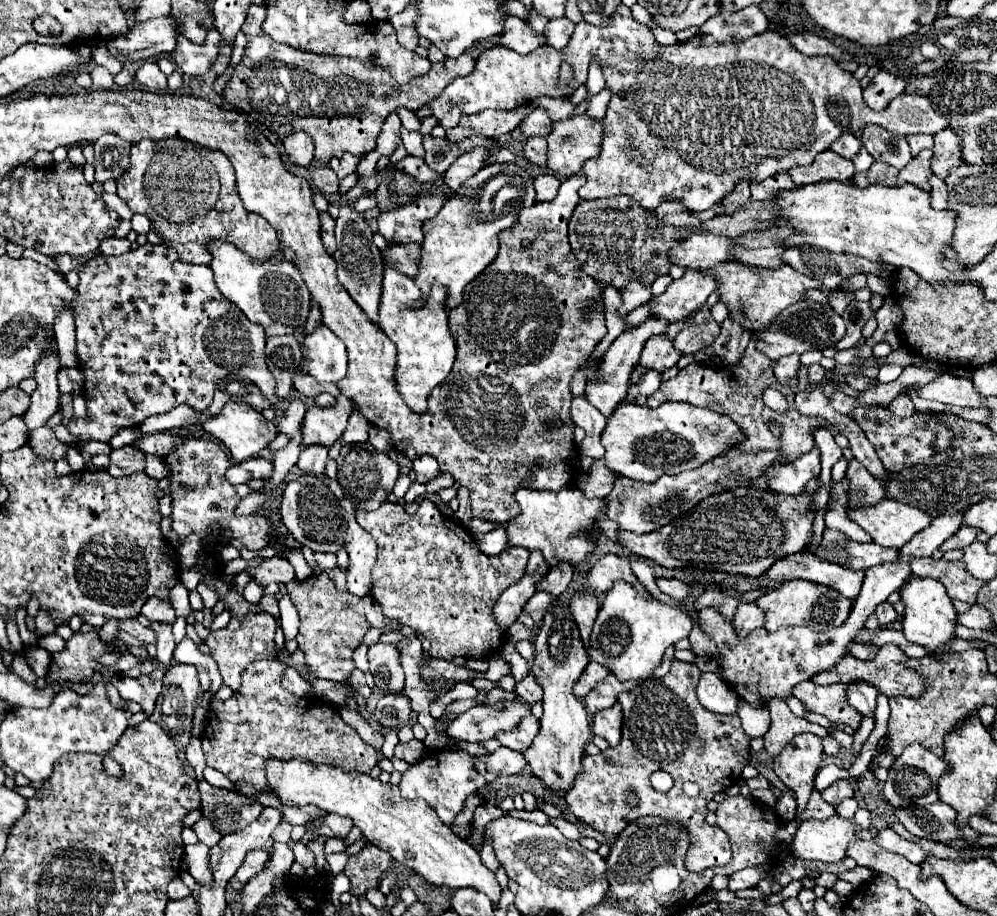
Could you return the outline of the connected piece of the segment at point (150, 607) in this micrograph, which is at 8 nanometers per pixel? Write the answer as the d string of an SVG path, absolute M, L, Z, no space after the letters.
M148 598L148 602L142 606L142 616L146 616L150 622L168 622L168 624L172 624L176 620L176 610L174 610L170 600Z

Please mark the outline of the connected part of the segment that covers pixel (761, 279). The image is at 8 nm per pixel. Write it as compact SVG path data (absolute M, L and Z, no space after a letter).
M724 262L706 270L718 280L718 290L722 302L728 304L730 312L744 324L748 330L768 330L768 326L780 316L780 312L800 300L806 300L808 290L822 290L822 284L816 278L808 278L794 270L792 266L782 266L780 270L768 270L758 266L742 266L738 262Z

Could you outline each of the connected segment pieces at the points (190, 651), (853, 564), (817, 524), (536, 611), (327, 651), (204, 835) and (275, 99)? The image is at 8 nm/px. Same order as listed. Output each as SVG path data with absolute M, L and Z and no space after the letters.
M188 636L176 646L174 650L174 660L180 662L180 664L192 664L192 666L198 666L198 670L206 670L210 674L210 690L218 690L222 686L222 676L220 672L216 670L216 662L214 658L210 656L204 656L198 648L198 644L194 644Z
M848 542L848 568L852 570L868 570L878 564L896 562L900 558L900 552L894 548L884 548L874 542L860 544L860 542Z
M830 498L830 502L826 504L826 508L822 508L822 510L818 510L816 512L816 516L814 516L814 538L812 538L812 542L808 544L808 548L806 548L807 552L813 553L816 548L816 544L820 544L820 534L824 532L824 514L828 512L828 508L830 508L830 504L832 504L832 498Z
M538 590L538 592L536 592L536 594L526 602L524 610L530 612L530 616L534 618L536 626L540 626L544 614L550 610L552 604L554 604L554 596L552 596L550 592L546 592L546 590Z
M324 572L318 576L310 576L304 582L292 580L288 582L286 590L300 614L300 632L296 640L298 640L298 648L306 656L306 664L312 668L312 672L318 678L326 678L334 682L348 680L352 670L356 668L352 654L362 644L362 638L370 628L364 616L362 600L354 594L336 590L334 582Z
M204 816L194 824L194 832L196 832L198 840L202 844L206 844L206 846L214 846L220 840L220 832L216 832L214 826L212 826L212 822L208 818L204 818Z
M252 4L248 8L242 32L248 40L246 52L254 52L254 48L258 48L258 54L246 54L244 60L250 62L242 62L238 76L222 92L222 98L238 110L254 116L256 122L260 122L278 140L286 138L290 132L308 132L316 144L318 162L342 158L344 152L354 156L372 152L388 114L396 112L400 106L406 106L408 110L422 108L432 98L436 98L454 78L468 76L476 68L476 58L470 50L464 50L464 54L458 58L446 58L444 62L432 64L432 70L424 78L414 78L408 84L398 84L388 70L374 62L300 52L292 46L278 44L268 38L268 34L264 34L264 20L264 6Z

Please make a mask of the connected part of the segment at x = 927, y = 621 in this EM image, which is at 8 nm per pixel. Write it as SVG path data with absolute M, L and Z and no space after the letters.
M910 578L900 588L900 598L906 604L904 620L902 620L904 636L914 644L924 646L930 656L940 660L946 652L950 652L950 644L956 640L954 630L958 626L958 622L956 622L958 612L956 612L952 600L948 598L942 582L936 582L932 578Z

